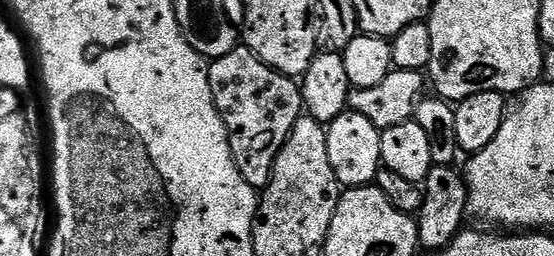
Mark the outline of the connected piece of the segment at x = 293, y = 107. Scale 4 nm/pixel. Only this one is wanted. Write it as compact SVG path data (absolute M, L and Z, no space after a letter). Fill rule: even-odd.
M248 47L214 57L208 67L211 95L229 132L235 167L253 189L263 191L269 185L275 159L291 135L291 127L303 115L300 84L260 61Z

